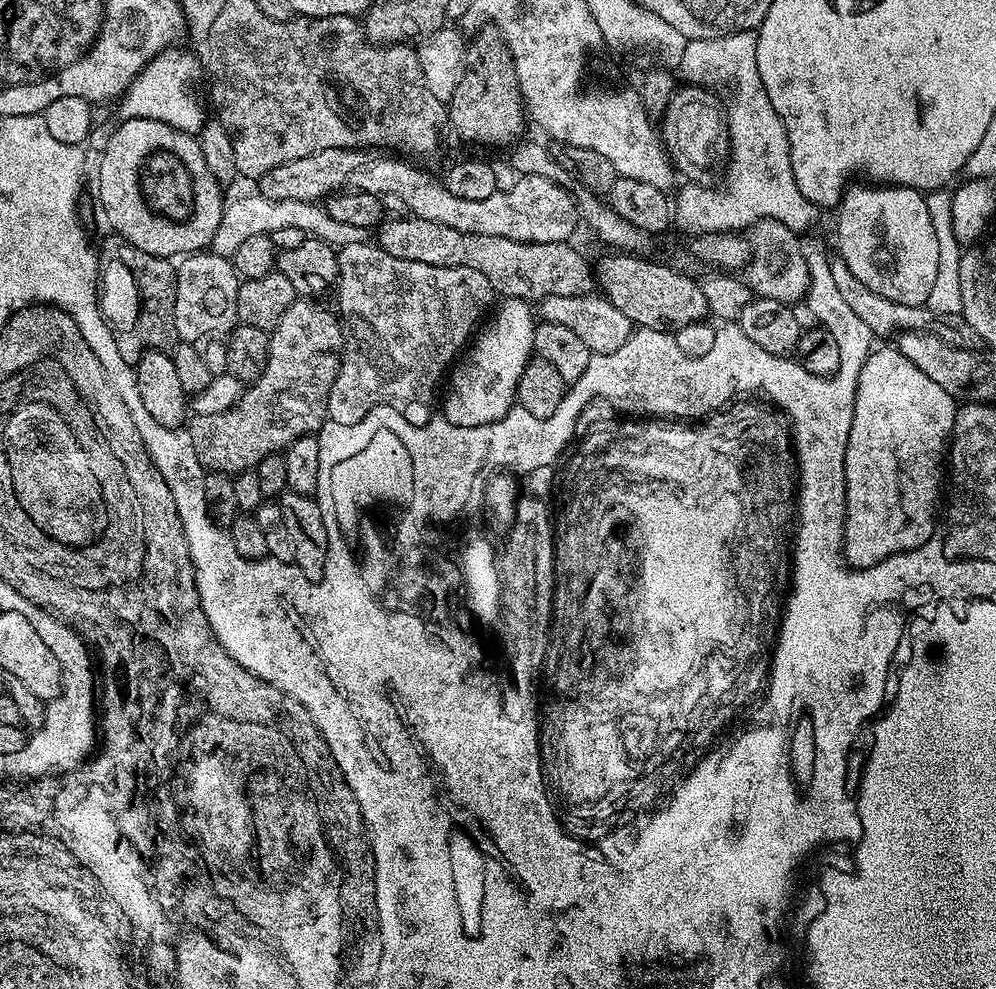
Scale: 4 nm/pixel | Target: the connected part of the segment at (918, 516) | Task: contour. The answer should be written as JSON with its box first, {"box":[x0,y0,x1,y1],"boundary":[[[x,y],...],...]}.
{"box":[844,346,958,568],"boundary":[[[895,346],[878,348],[869,351],[856,379],[854,422],[846,442],[844,558],[854,568],[869,568],[899,552],[913,552],[937,535],[936,507],[942,504],[940,483],[946,480],[946,453],[958,407],[956,397],[922,374]]]}

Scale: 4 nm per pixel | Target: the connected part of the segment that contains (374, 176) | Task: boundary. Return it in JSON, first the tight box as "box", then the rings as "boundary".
{"box":[351,154,578,242],"boundary":[[[392,154],[379,156],[382,157],[378,160],[365,159],[364,165],[352,175],[351,187],[381,198],[388,198],[393,192],[408,207],[405,209],[418,218],[442,222],[442,226],[466,230],[466,234],[494,234],[494,238],[510,238],[514,242],[568,242],[576,232],[578,205],[573,193],[550,178],[520,176],[509,188],[504,186],[490,194],[490,198],[462,198],[455,196],[447,183],[439,184],[434,177],[407,164],[410,163],[407,159]]]}

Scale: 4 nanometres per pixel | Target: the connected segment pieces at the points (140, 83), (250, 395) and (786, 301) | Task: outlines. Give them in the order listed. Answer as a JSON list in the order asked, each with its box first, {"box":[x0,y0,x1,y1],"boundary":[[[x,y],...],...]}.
[{"box":[120,48,208,135],"boundary":[[[167,48],[159,55],[155,56],[150,63],[136,76],[135,82],[130,85],[124,95],[120,98],[121,119],[133,120],[136,117],[150,118],[152,121],[166,122],[183,132],[192,135],[201,133],[207,121],[208,114],[204,112],[204,104],[198,90],[198,76],[202,74],[201,61],[196,59],[188,52],[180,53],[176,48]]]},{"box":[186,299,344,474],"boundary":[[[296,299],[269,335],[268,361],[262,374],[245,387],[238,403],[225,412],[193,415],[187,421],[186,427],[194,442],[194,450],[205,469],[229,474],[255,469],[264,458],[283,453],[298,438],[316,434],[328,419],[328,395],[340,369],[343,346],[344,330],[337,313],[333,309],[331,312],[323,308],[315,299]]]},{"box":[742,218,808,306],"boundary":[[[761,218],[751,225],[750,245],[752,258],[742,269],[743,279],[757,297],[765,296],[768,302],[791,306],[803,301],[808,294],[808,257],[800,249],[795,231],[782,226],[775,218]]]}]

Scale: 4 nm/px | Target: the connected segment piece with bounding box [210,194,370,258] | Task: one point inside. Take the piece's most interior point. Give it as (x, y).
(248, 215)

